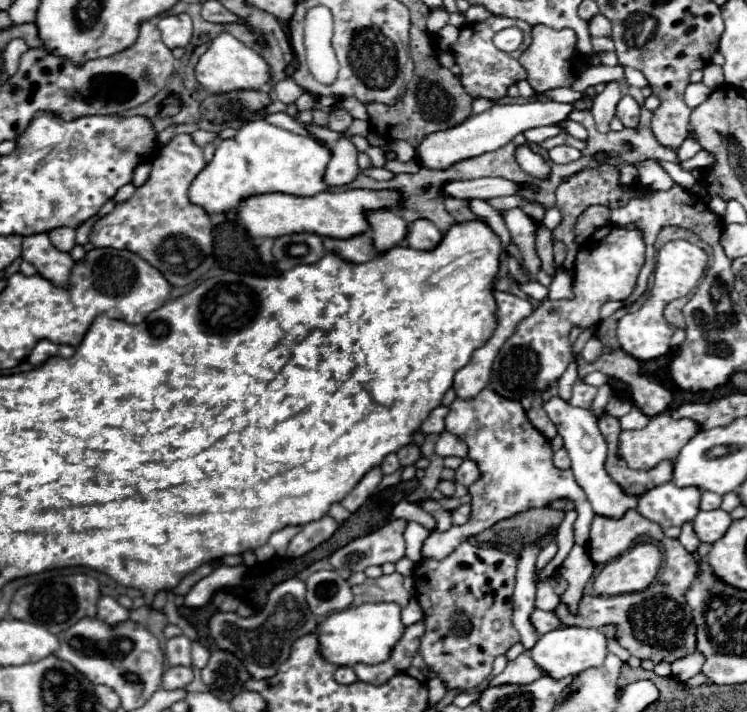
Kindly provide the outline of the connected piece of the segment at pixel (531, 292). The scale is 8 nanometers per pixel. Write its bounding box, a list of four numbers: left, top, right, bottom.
[518,281,549,301]

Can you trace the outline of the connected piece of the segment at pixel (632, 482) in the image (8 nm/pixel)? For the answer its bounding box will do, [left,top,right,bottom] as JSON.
[608,457,674,497]

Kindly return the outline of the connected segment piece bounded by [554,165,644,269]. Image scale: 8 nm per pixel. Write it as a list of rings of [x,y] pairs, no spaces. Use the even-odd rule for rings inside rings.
[[[600,165],[600,167],[592,167],[592,169],[582,169],[570,177],[566,177],[558,189],[556,189],[556,207],[560,209],[560,213],[564,215],[562,223],[554,229],[554,239],[556,241],[562,241],[566,243],[568,247],[568,255],[566,255],[566,269],[572,269],[574,267],[574,259],[576,259],[576,253],[580,249],[580,245],[576,243],[576,233],[574,233],[574,225],[578,221],[578,217],[586,211],[586,207],[590,205],[606,205],[606,207],[616,207],[616,203],[628,203],[628,199],[636,199],[644,193],[644,187],[638,185],[638,183],[632,183],[632,185],[624,185],[620,183],[620,177],[618,177],[618,169],[614,165]]]

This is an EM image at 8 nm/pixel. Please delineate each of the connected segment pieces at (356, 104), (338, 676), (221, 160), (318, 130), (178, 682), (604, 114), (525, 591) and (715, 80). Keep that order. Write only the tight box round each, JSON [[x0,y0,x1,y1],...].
[[340,99,368,121],[334,667,358,685],[190,119,330,215],[304,123,342,143],[162,667,192,689],[592,83,622,133],[514,545,538,649],[702,63,724,89]]

